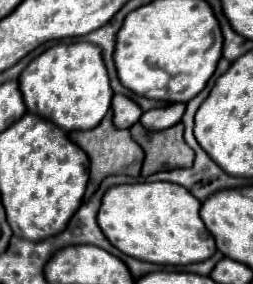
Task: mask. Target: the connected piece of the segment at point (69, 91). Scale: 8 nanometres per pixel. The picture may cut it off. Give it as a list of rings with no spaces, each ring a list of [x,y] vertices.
[[[73,42],[73,44],[55,44],[49,50],[45,50],[41,56],[37,56],[19,76],[19,90],[23,94],[23,102],[27,106],[29,114],[35,114],[39,118],[45,118],[59,126],[65,132],[77,132],[77,130],[91,130],[95,128],[101,118],[107,114],[113,98],[113,90],[109,86],[109,76],[105,70],[105,64],[101,60],[101,48],[89,42]]]

